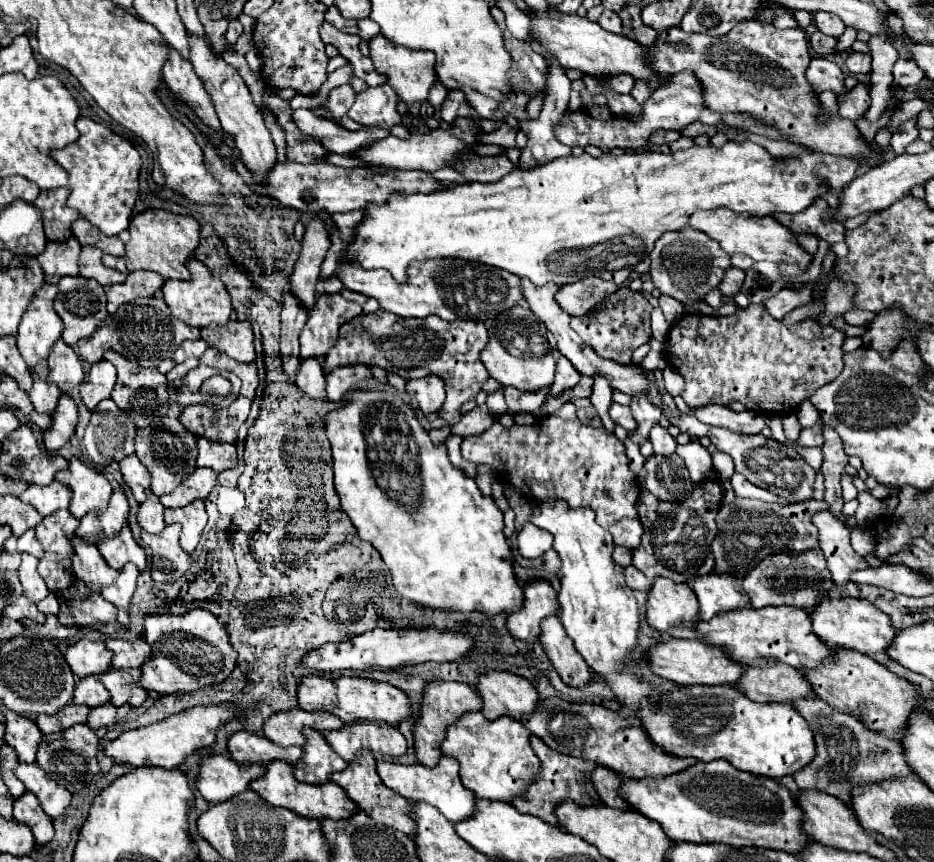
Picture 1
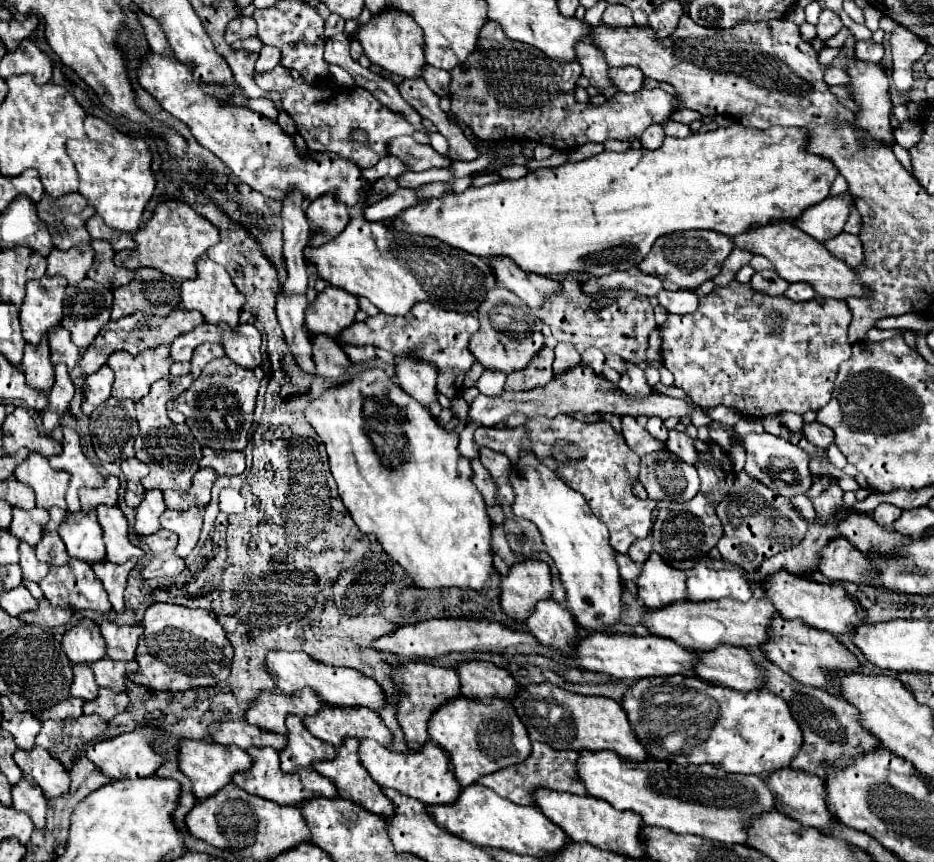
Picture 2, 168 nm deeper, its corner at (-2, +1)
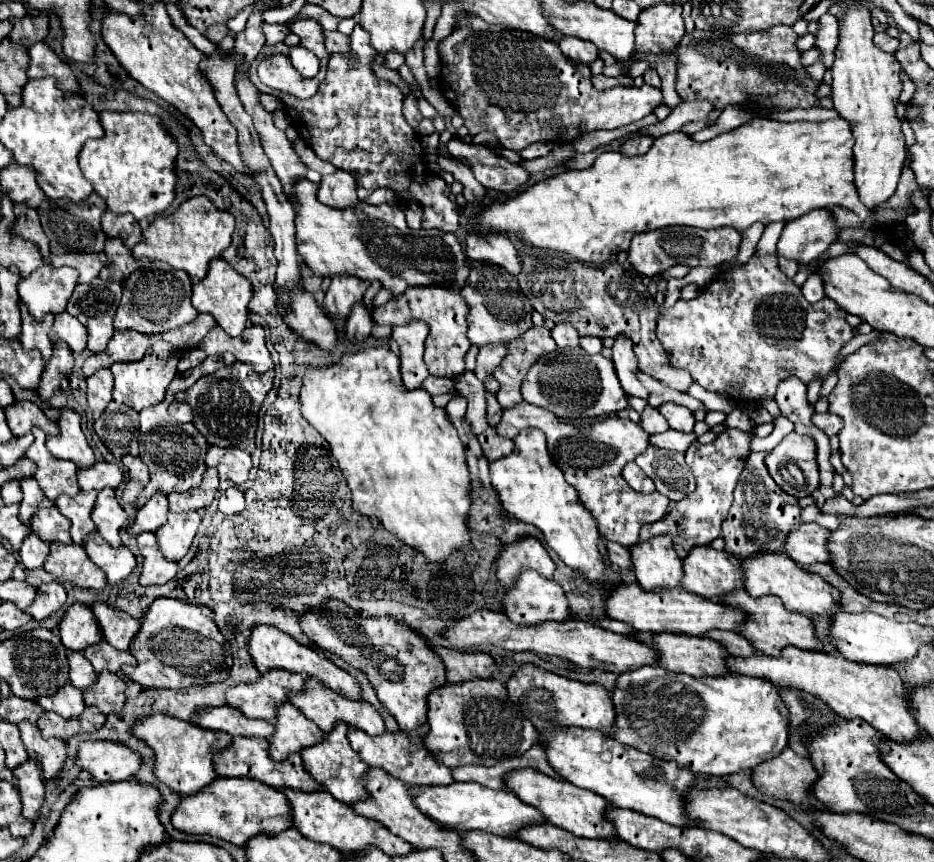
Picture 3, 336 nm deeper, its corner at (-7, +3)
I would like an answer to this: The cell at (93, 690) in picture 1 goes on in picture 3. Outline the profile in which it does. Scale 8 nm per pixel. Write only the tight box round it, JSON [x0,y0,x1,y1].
[70,651,96,689]

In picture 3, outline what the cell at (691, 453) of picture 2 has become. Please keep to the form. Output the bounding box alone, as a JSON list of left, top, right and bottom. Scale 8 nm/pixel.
[658,403,694,431]

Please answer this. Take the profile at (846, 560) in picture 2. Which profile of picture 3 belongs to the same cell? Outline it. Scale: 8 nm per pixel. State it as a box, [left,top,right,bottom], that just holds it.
[784,523,830,567]

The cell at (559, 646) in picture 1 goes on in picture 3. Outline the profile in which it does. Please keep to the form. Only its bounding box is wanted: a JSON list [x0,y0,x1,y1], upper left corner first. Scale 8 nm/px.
[502,569,570,625]

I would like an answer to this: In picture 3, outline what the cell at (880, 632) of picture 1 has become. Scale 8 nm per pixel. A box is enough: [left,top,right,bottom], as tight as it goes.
[742,551,840,615]

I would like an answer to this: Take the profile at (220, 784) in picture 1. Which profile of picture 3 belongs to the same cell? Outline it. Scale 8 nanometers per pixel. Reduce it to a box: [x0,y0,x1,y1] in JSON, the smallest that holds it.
[132,713,232,795]

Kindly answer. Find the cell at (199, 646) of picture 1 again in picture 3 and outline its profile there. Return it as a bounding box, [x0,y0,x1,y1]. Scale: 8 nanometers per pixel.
[120,599,232,689]

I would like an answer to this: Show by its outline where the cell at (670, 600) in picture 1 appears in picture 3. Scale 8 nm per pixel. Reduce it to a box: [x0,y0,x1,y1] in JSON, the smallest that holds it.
[630,535,684,589]

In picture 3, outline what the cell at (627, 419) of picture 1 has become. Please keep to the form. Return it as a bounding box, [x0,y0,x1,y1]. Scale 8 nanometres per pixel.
[650,429,698,453]

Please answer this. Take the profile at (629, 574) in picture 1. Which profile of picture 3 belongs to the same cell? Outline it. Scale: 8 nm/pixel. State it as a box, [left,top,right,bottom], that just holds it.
[606,541,632,569]

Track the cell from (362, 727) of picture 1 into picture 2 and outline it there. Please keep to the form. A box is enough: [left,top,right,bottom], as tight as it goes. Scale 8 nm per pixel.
[303,707,393,747]

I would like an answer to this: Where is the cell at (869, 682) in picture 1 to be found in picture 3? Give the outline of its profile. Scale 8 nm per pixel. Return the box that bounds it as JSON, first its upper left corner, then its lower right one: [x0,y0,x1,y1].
[718,591,820,657]

